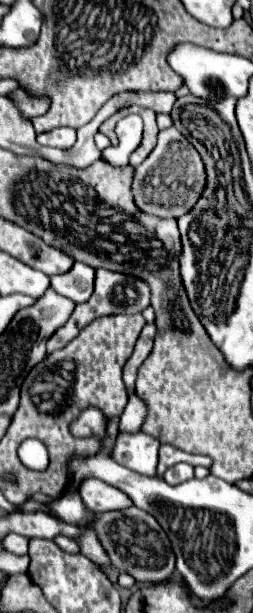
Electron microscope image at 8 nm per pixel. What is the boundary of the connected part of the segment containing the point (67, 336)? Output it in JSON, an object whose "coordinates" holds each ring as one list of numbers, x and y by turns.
{"coordinates":[[96,270,96,282,94,282,94,292,90,296,88,302,84,304,76,304,72,316,68,318,68,322,48,340,48,354,52,354,54,350,64,348,70,340,74,340,78,336,78,332,88,326,92,320,100,318,100,316,110,316,110,314,136,314,142,312,144,308,150,306,150,288,146,282,132,278,132,276,124,276,118,272,110,272,110,270]]}

